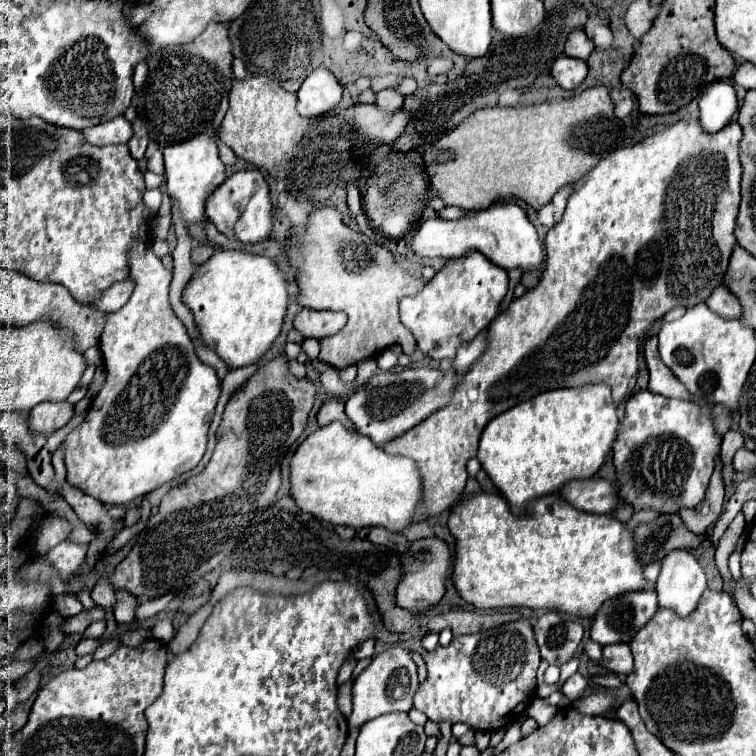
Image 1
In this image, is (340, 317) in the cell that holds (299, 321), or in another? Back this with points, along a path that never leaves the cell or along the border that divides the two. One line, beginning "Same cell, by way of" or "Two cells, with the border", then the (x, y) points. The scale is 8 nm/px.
Same cell, by way of (323, 331)

